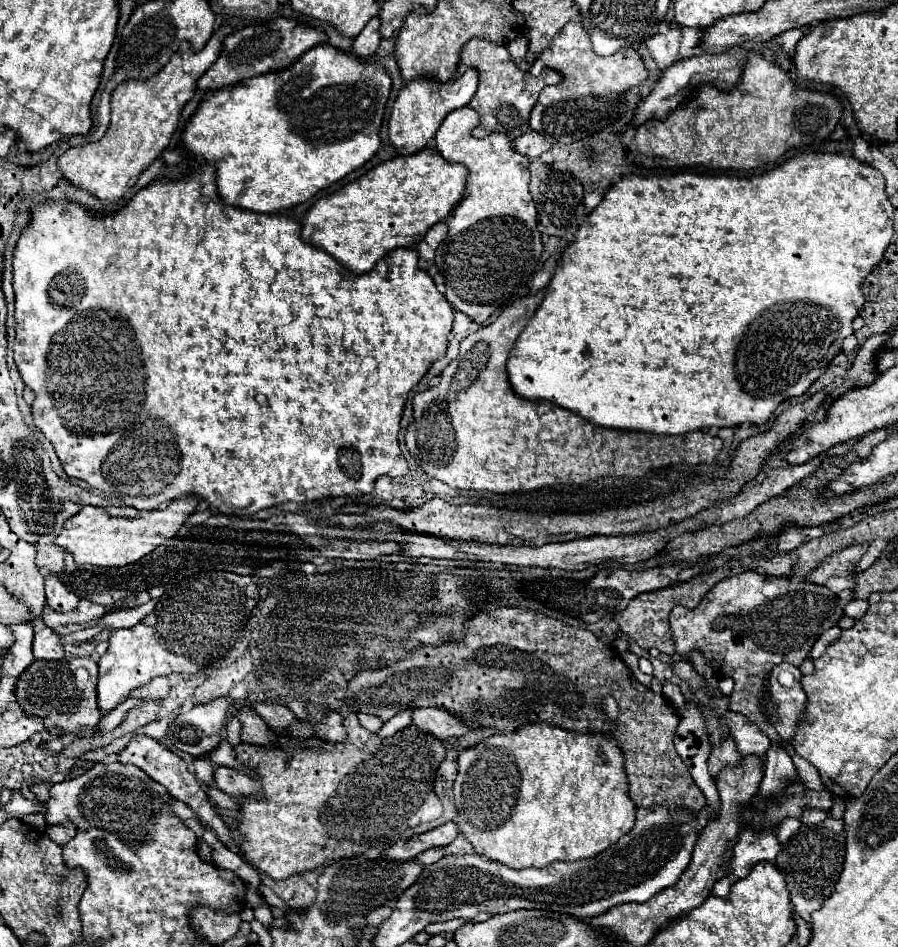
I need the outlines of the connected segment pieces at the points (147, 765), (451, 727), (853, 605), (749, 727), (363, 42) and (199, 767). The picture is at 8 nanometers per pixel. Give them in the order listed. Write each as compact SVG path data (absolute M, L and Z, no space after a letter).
M136 735L136 737L118 753L118 763L136 765L136 767L142 769L148 777L152 777L154 781L158 781L160 785L164 785L164 787L170 791L170 795L172 795L174 799L186 803L186 805L198 815L198 819L200 819L206 827L210 827L210 829L216 833L216 837L220 839L222 845L226 845L228 849L232 849L232 845L234 845L232 831L228 829L228 825L224 823L224 819L216 813L216 809L212 807L212 803L210 803L206 791L202 791L202 787L198 785L196 777L188 771L186 763L184 763L178 755L174 755L170 749L166 749L164 745L160 745L158 741L154 741L154 739L148 737L148 735Z
M426 707L426 709L416 709L412 723L418 729L430 731L432 735L436 735L438 739L446 741L448 737L458 737L458 735L466 735L470 733L474 727L470 727L470 723L464 723L460 717L440 709L440 707Z
M852 599L848 605L846 605L846 609L844 609L844 615L848 615L848 617L852 617L852 619L860 619L864 613L868 611L868 601L860 601L860 599Z
M728 711L724 715L724 721L730 727L730 733L738 745L738 751L744 757L746 755L758 755L758 757L766 755L772 741L766 737L766 733L760 731L760 727L756 723L752 723L750 719L746 719L744 715L734 713L734 711Z
M374 17L370 19L370 23L360 31L360 35L354 39L354 45L352 45L352 53L360 59L368 59L376 53L378 45L380 45L380 19Z
M206 757L194 759L192 769L194 769L194 773L196 773L196 777L200 779L202 785L206 785L206 787L214 785L214 763L212 761L208 761Z

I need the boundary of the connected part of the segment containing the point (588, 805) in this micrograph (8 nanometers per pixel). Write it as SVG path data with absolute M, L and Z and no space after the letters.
M528 723L520 727L518 731L504 733L504 735L492 735L484 739L482 743L464 749L458 755L458 775L454 781L454 803L458 809L456 823L460 827L460 833L472 843L476 853L486 855L488 859L504 863L514 869L546 867L552 861L574 861L574 859L586 859L586 857L598 855L600 851L614 845L622 835L626 835L634 827L634 813L636 813L636 807L628 797L628 777L624 769L624 755L616 739L610 735L602 735L602 733L574 733L574 731L566 731L554 725L546 725L546 723Z

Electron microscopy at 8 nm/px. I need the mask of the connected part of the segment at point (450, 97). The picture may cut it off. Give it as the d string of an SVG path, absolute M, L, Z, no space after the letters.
M466 69L464 75L460 75L458 79L452 81L434 81L430 77L422 77L422 79L412 79L408 83L404 83L404 87L398 93L398 99L392 107L392 115L388 121L388 135L392 145L396 147L396 151L400 155L414 155L420 149L424 149L428 145L428 141L432 141L432 137L436 135L440 123L444 121L444 117L460 107L466 107L470 103L470 99L474 97L478 87L478 71L476 69Z

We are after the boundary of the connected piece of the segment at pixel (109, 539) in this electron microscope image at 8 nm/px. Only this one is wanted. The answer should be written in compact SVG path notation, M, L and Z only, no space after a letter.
M188 495L182 499L170 501L164 509L156 509L150 513L134 515L134 517L112 517L108 511L98 507L84 507L78 515L70 517L58 539L56 545L64 547L68 553L74 555L78 565L98 565L98 567L126 567L142 559L154 551L154 547L162 545L164 541L172 539L178 529L186 523L188 515L192 515L198 507L200 499L196 495Z

